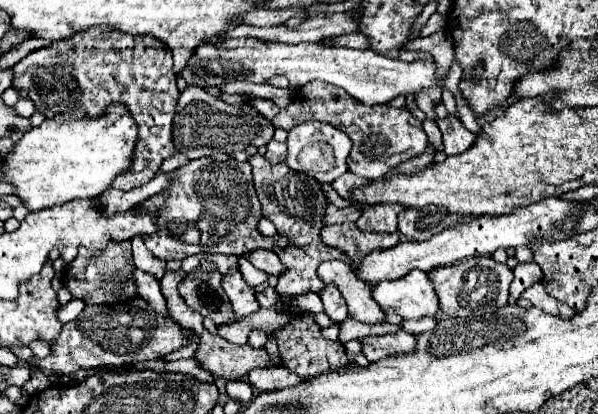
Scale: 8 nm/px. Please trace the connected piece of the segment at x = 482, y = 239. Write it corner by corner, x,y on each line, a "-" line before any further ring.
552,196
552,198
540,200
536,204
516,208
508,216
498,216
498,218
476,216
470,224
460,222
458,226
448,228
448,230
432,236
432,240
426,240
426,242
400,242
394,248
374,250
360,262
360,266
356,270
356,276
368,286
376,286
382,280
398,280
414,268
416,270
432,270
432,268
438,268
438,266
456,264
462,258
478,256
478,254
492,254
496,248
528,246
528,236
530,234
540,232
542,236
552,236
554,240
558,240
558,238
564,238
566,234
558,232
554,228
554,222
562,222
566,216
570,216
570,210
572,210
572,202
562,200
558,196

